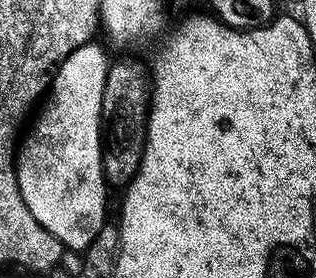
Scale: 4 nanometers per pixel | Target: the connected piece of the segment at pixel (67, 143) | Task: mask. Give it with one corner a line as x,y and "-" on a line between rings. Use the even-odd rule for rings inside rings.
93,42
78,46
74,54
70,54
56,70
52,83
46,93
46,99
39,109
40,117
32,129
27,129
16,157
16,177
22,198
26,206
30,206
30,214
58,238
65,249
83,253
90,242
94,242
94,234
102,230
106,223
104,216
104,167
102,166
102,150
100,149
100,115
102,114
102,90
106,86
106,74
110,67
110,59

